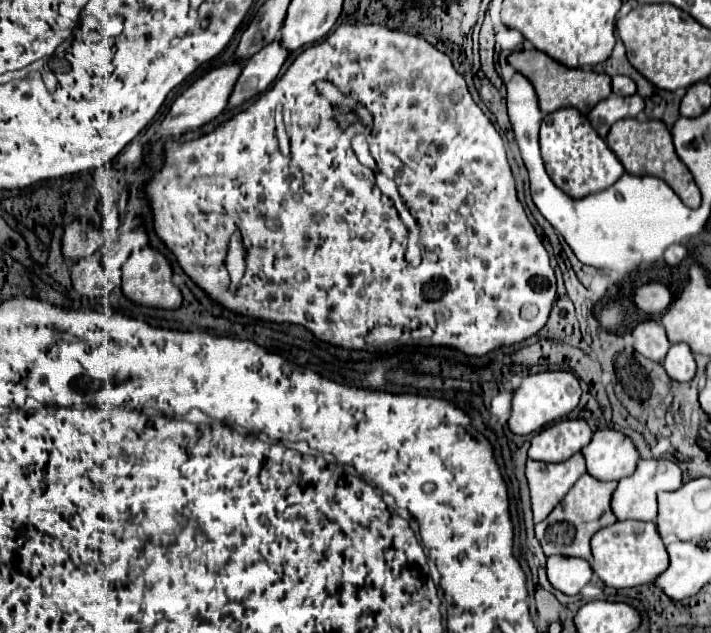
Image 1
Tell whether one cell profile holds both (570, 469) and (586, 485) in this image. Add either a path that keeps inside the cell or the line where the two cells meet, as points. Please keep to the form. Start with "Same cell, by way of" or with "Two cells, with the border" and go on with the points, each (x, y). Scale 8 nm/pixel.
Two cells, with the border (534, 523), (545, 520), (553, 511), (553, 508), (563, 500), (567, 492), (575, 485), (575, 482), (583, 474), (587, 473)

